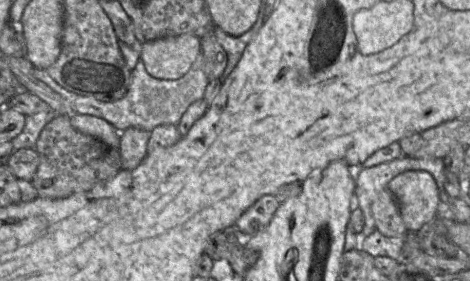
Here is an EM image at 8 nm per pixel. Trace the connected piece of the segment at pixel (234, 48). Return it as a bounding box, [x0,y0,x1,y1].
[214,20,263,83]

